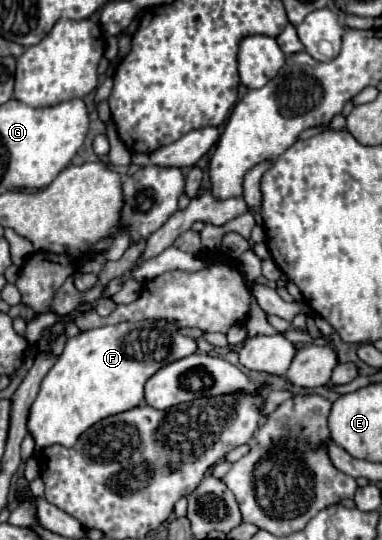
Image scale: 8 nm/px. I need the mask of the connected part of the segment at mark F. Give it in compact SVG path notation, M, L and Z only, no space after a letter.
M142 320L142 322L120 322L114 326L100 326L92 328L88 332L82 332L74 338L66 340L64 352L58 356L56 364L50 368L50 372L44 376L40 384L40 392L30 406L28 416L28 432L34 438L34 450L40 452L42 448L48 448L52 444L62 446L74 446L78 436L86 432L92 424L98 420L104 420L112 414L126 412L134 406L138 406L144 398L144 384L146 380L156 374L162 366L180 360L184 356L190 356L196 352L196 340L188 338L184 334L178 334L178 328L170 322L160 320Z

